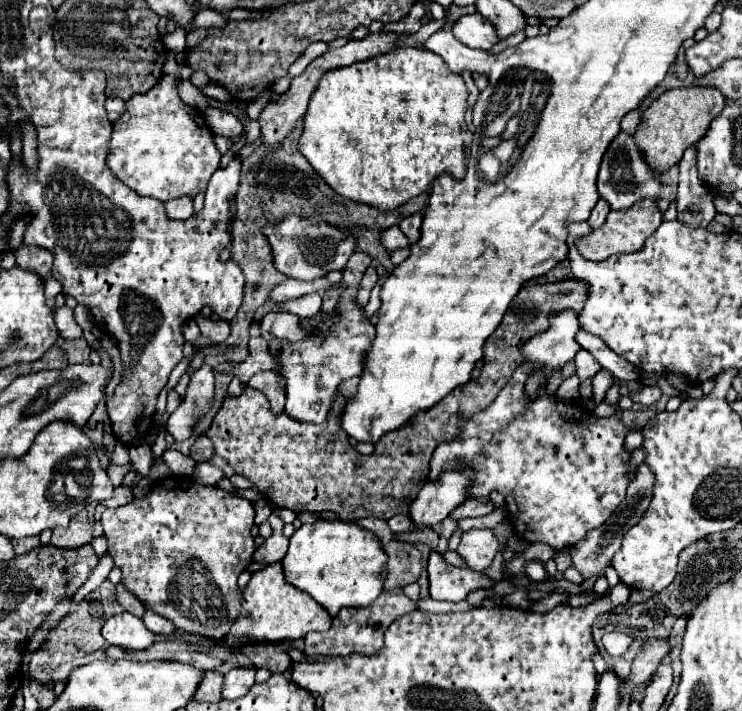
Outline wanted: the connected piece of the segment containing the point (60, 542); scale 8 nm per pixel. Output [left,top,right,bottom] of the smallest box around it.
[51,518,93,548]

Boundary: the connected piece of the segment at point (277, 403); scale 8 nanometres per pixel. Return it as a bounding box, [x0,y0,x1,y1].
[249,370,285,414]

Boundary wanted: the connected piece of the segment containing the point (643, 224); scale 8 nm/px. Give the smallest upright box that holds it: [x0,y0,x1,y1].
[575,200,663,262]

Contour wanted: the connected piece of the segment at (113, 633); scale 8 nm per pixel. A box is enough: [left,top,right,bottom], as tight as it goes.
[101,612,155,650]

